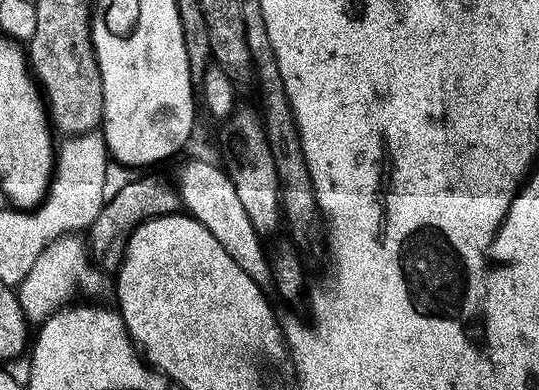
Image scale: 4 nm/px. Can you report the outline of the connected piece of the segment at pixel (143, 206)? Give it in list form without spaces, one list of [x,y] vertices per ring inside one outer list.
[[[143,176],[140,180],[131,180],[115,197],[106,201],[96,221],[89,229],[89,255],[100,269],[118,269],[123,262],[129,238],[141,226],[143,221],[152,216],[173,216],[180,211],[181,201],[174,183],[166,184],[155,176]]]

